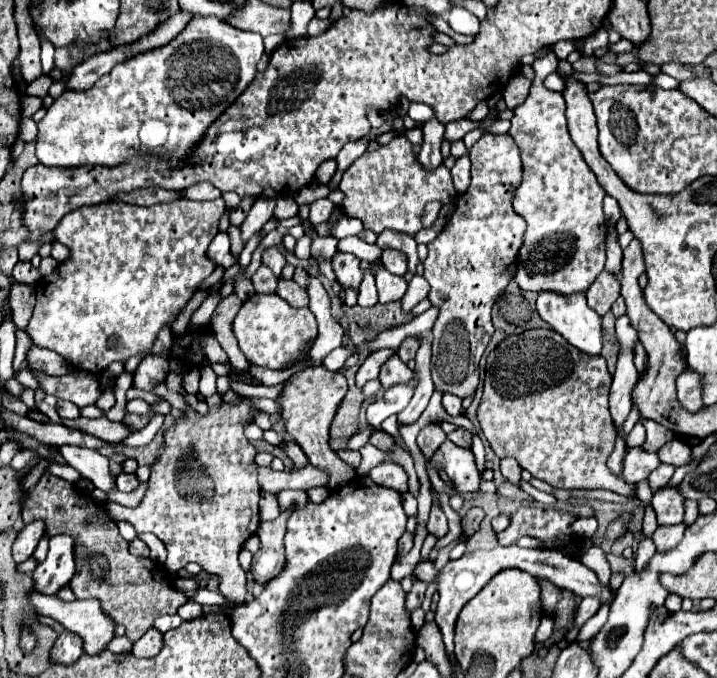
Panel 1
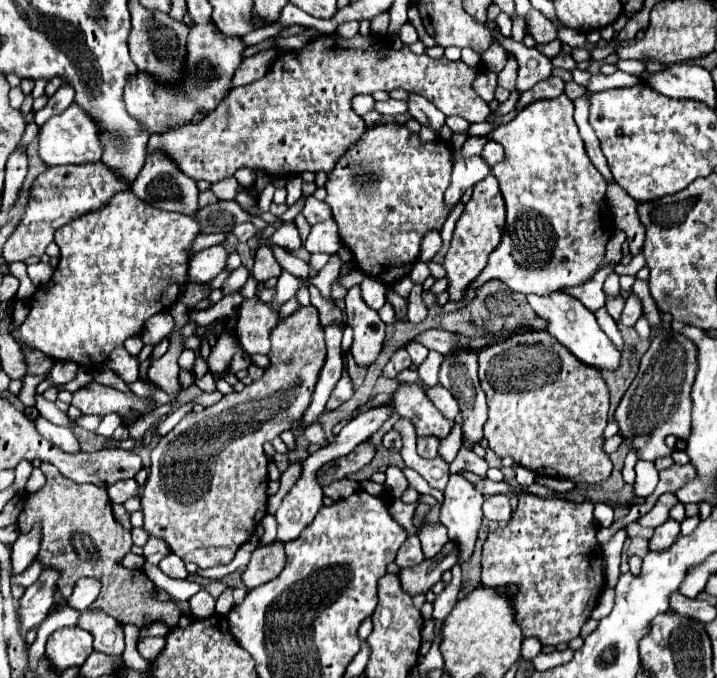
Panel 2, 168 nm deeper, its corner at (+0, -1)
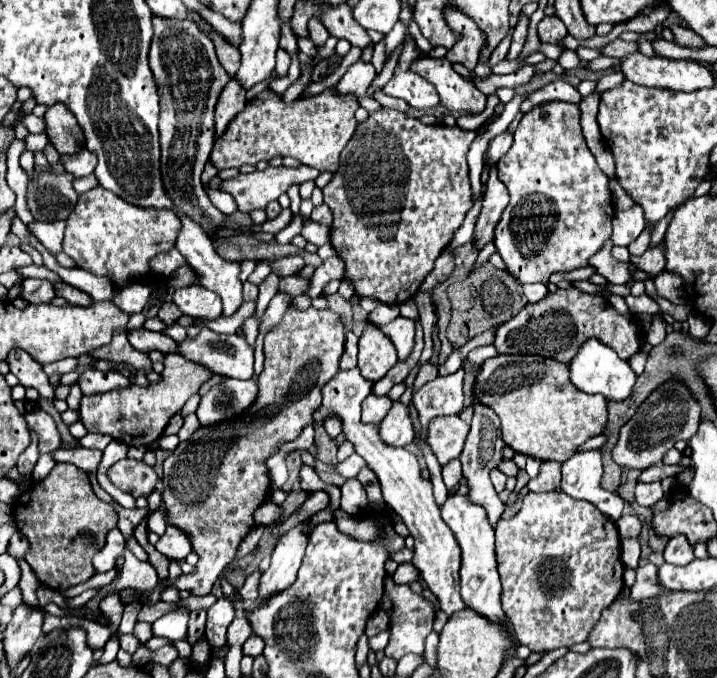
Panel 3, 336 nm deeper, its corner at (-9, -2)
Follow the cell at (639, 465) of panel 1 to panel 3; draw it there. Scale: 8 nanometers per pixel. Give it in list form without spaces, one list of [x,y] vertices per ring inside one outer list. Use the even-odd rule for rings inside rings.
[[[651,482],[651,484],[637,484],[635,488],[635,500],[641,506],[651,506],[655,504],[659,498],[663,498],[663,490],[659,482]]]

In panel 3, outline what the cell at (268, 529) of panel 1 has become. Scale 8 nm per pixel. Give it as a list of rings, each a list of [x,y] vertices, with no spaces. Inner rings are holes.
[[[255,570],[253,574],[247,576],[243,588],[239,590],[239,594],[243,596],[243,600],[249,600],[249,602],[255,602],[257,596],[259,596],[259,580],[261,580],[261,572]]]

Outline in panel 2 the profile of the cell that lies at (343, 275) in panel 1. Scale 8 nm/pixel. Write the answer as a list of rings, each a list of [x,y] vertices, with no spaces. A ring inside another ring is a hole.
[[[352,287],[346,295],[346,317],[348,325],[354,331],[354,341],[352,341],[352,357],[356,365],[368,367],[376,361],[376,357],[382,351],[386,327],[378,313],[370,309],[362,297],[360,297],[360,287]]]

